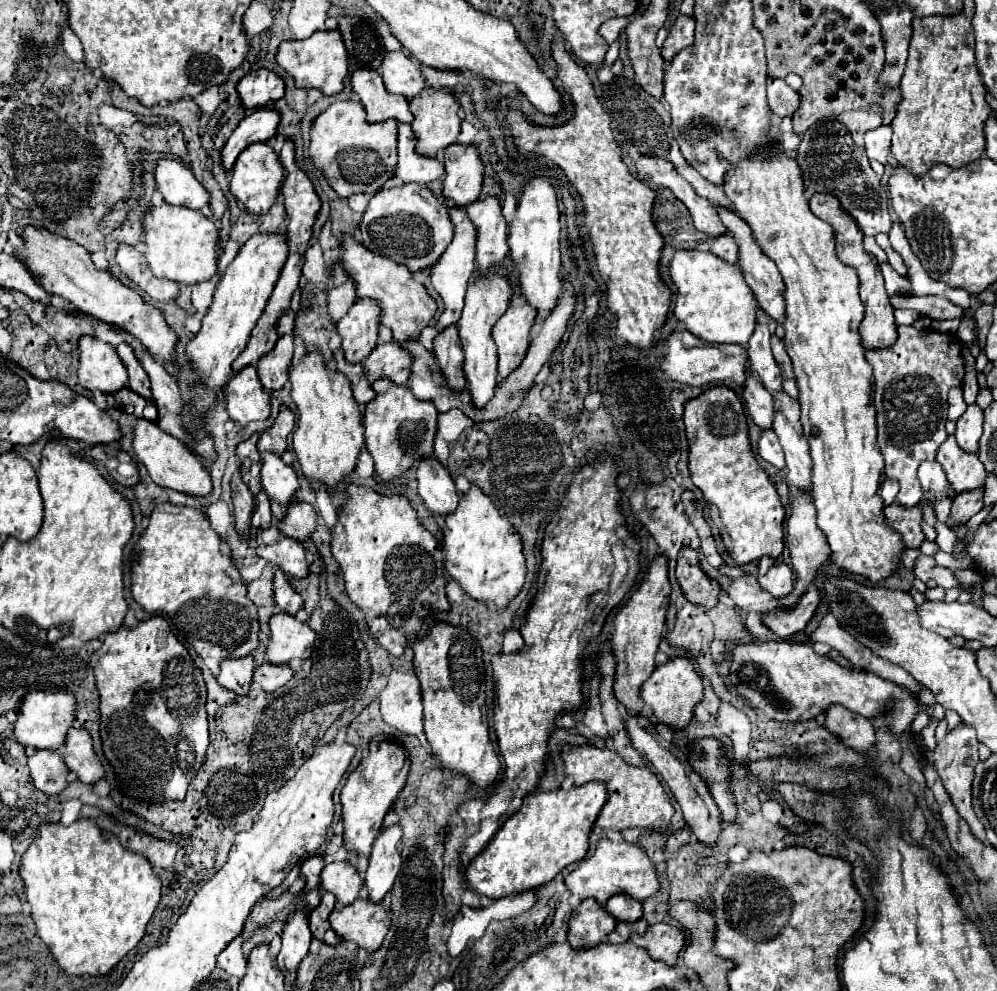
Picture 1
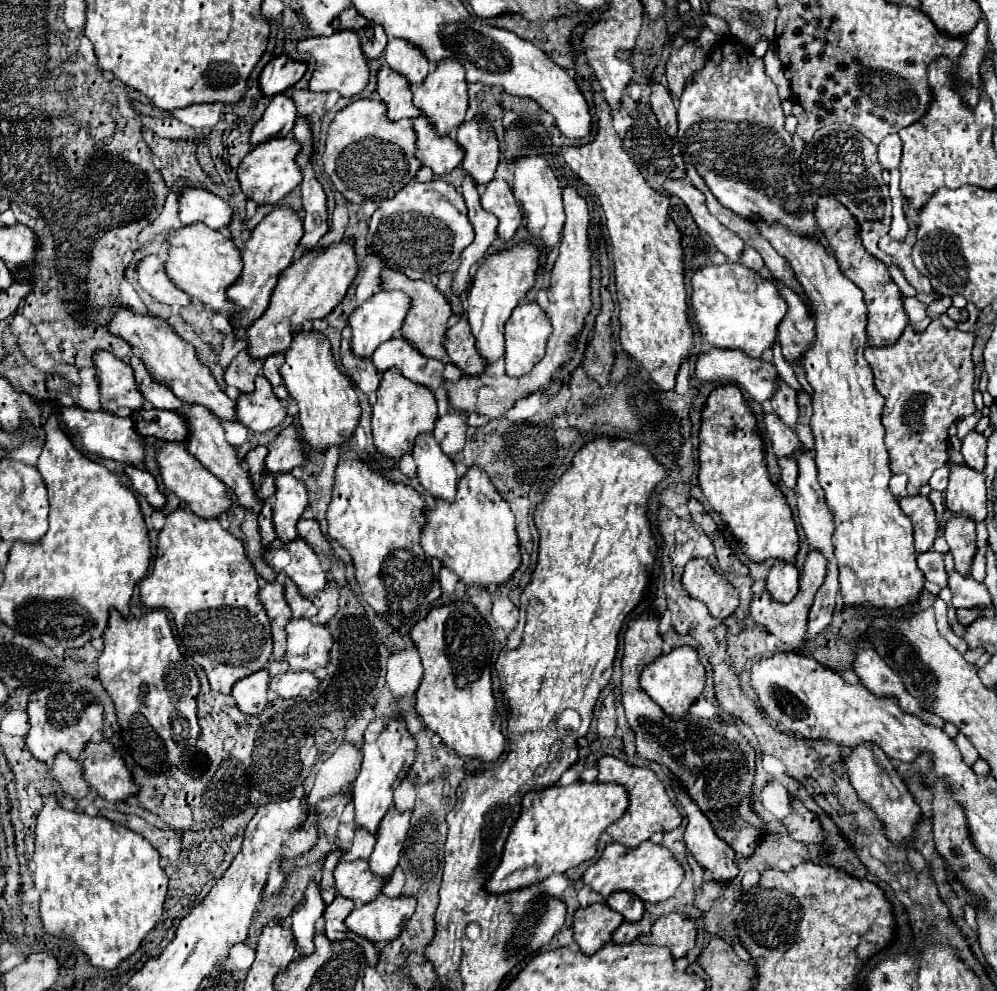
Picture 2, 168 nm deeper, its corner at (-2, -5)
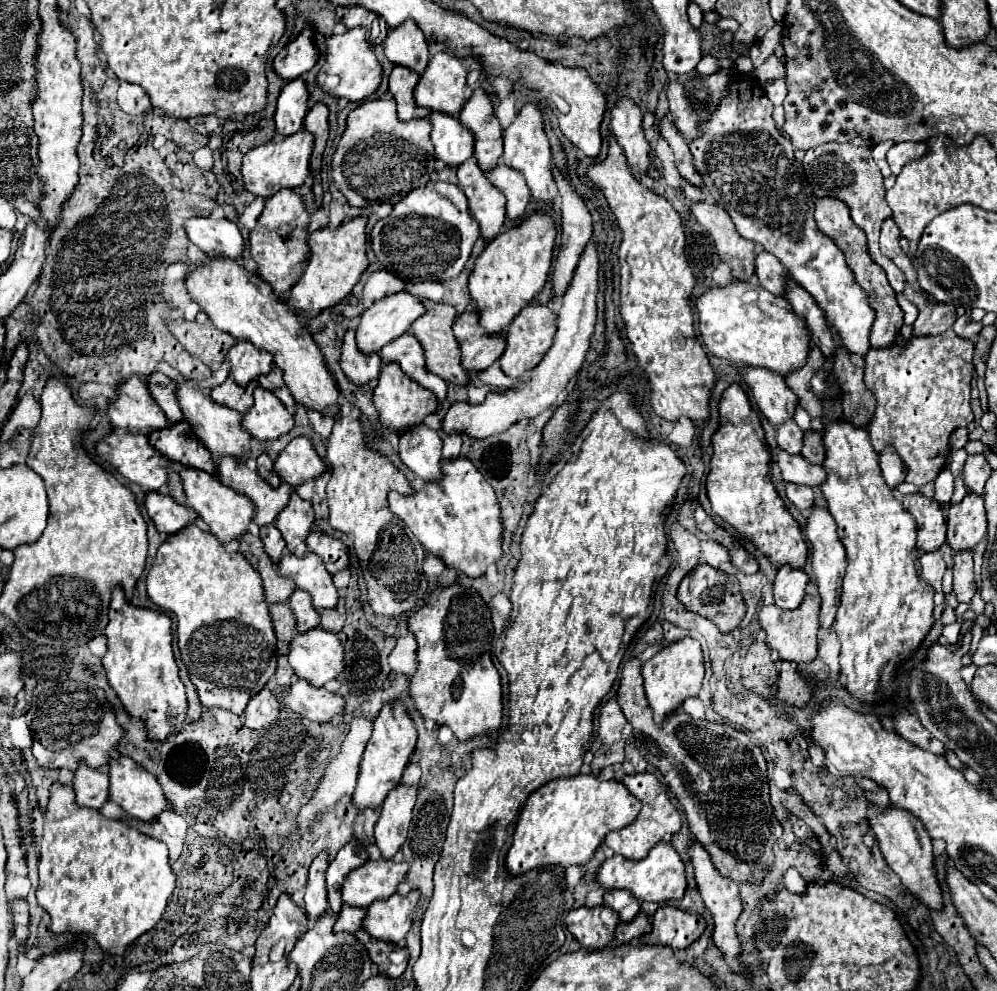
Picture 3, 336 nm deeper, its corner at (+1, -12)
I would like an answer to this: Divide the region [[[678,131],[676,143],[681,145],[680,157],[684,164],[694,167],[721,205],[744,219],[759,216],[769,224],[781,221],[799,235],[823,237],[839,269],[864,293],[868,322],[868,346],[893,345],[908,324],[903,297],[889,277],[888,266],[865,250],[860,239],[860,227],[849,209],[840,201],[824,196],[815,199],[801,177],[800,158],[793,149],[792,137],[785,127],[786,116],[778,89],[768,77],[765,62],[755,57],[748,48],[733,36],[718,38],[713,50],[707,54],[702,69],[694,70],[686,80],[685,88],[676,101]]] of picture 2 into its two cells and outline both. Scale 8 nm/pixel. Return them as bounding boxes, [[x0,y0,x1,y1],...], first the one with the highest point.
[[675,37,821,237],[814,196,908,346]]

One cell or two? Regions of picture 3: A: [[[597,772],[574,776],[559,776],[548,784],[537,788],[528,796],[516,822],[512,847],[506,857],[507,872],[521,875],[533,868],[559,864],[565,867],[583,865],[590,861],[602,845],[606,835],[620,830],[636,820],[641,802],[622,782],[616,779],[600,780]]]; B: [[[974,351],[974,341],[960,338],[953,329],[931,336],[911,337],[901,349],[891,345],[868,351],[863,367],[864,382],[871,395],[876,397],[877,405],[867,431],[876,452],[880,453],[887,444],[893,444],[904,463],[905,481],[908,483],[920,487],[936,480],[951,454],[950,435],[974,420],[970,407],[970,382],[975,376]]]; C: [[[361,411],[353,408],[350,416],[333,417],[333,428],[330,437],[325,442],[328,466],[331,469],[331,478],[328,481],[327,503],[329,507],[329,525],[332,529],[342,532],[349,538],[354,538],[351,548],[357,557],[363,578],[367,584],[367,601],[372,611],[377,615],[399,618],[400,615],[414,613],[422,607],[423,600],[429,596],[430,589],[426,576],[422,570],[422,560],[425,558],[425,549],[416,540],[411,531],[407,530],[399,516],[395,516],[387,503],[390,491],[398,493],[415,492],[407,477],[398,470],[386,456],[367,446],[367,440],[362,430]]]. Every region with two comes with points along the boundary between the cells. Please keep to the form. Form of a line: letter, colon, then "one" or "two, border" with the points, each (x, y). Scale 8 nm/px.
A: one
B: one
C: one

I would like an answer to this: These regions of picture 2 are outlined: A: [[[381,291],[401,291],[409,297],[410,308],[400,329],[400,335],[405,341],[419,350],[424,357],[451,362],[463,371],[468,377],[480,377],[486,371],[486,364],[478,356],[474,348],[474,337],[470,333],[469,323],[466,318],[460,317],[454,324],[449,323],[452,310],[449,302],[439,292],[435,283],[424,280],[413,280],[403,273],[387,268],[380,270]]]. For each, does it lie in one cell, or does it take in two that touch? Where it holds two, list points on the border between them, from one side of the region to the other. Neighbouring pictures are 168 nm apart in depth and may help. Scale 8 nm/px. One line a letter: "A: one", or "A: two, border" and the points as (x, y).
A: two, border (449, 324), (443, 337), (446, 358)

